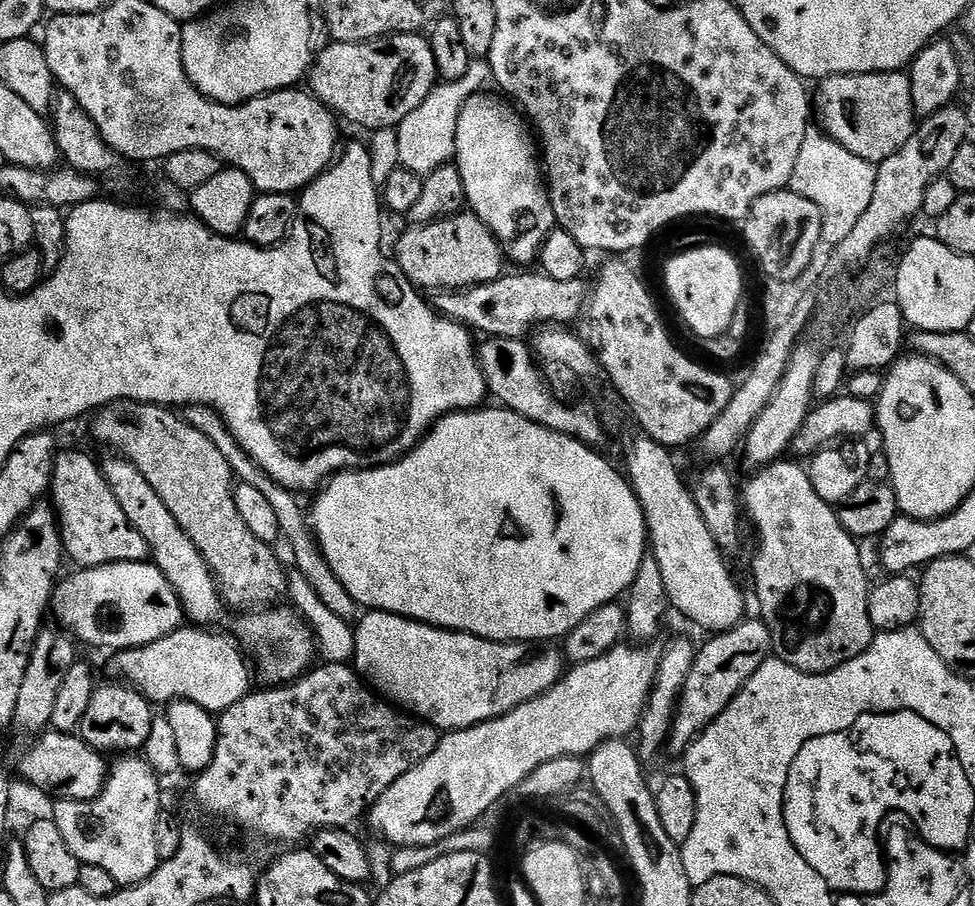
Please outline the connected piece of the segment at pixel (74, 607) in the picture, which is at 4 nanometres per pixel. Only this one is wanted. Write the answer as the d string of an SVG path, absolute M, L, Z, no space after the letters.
M118 562L97 568L81 568L73 573L73 576L65 575L57 583L51 607L54 616L56 612L60 619L59 627L71 633L81 645L93 644L96 648L111 650L141 648L150 642L158 642L158 638L166 638L166 634L178 630L185 623L184 607L174 586L166 582L166 574L151 562Z

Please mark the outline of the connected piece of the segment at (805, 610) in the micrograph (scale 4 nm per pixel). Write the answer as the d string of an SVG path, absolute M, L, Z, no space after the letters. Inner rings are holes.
M781 458L775 464L769 464L761 468L748 481L742 484L742 508L752 519L756 532L760 535L760 553L756 556L756 600L760 603L759 615L764 625L770 630L772 639L772 650L775 659L786 662L803 672L809 672L815 676L822 676L825 672L832 672L838 666L858 658L872 645L874 629L870 622L870 610L868 609L868 593L870 591L870 579L864 573L864 560L860 557L860 548L857 537L851 536L842 526L842 522L836 516L836 508L831 503L824 501L818 496L818 491L811 485L809 469L803 463L791 464L788 458Z

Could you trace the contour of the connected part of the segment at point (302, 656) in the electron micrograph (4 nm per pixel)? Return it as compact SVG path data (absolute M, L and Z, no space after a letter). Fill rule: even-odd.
M273 606L267 610L253 610L237 617L232 628L230 627L231 635L239 640L240 647L254 661L255 675L259 679L261 676L265 685L290 684L299 680L313 667L318 656L316 637L312 635L308 621L299 612L288 606Z

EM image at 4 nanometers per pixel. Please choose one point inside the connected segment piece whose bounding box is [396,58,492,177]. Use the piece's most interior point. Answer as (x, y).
(427, 137)

